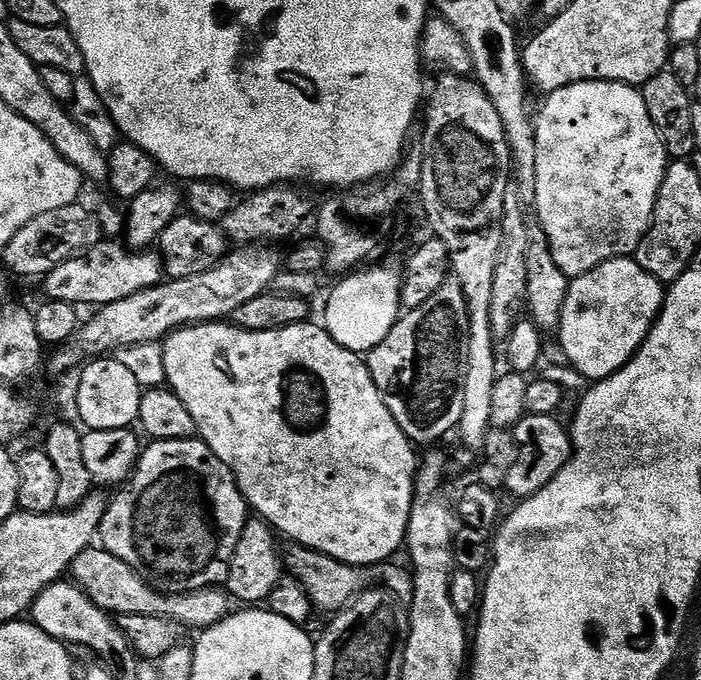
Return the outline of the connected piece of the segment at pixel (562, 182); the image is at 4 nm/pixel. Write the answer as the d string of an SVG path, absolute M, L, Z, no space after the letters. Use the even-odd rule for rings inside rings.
M591 80L566 86L562 90L547 93L540 113L535 113L536 145L538 146L538 174L536 175L536 207L535 216L540 219L542 230L546 230L546 238L550 242L550 254L554 254L554 262L558 262L558 270L568 276L569 281L577 280L582 274L594 270L594 266L602 266L602 262L610 262L623 256L635 257L642 238L652 225L654 206L658 198L658 190L662 186L662 178L666 174L670 157L666 146L662 146L662 138L658 138L658 130L654 130L654 122L650 122L650 114L646 110L644 93L639 87L631 84L619 84L609 80Z

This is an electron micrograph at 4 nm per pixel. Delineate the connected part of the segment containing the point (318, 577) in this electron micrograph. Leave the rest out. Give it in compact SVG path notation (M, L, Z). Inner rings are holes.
M289 543L282 552L282 568L291 579L297 580L298 583L306 590L308 597L312 599L313 609L320 608L327 614L337 611L338 605L336 600L344 600L343 602L351 602L365 591L371 580L374 579L384 583L383 587L392 593L393 596L408 607L412 604L414 598L414 584L411 571L404 565L398 566L396 562L385 562L375 565L373 570L363 568L353 568L350 564L343 564L329 556L323 556L320 552L316 552L313 548L304 548L300 544ZM371 572L373 572L371 576Z

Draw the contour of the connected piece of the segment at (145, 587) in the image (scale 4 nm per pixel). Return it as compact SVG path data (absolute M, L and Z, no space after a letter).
M102 546L88 548L74 558L70 569L71 579L103 612L119 618L128 615L152 615L158 618L176 620L185 629L203 630L213 628L227 618L234 608L234 601L223 587L203 588L185 592L183 596L170 596L151 588L134 569L126 566L122 558L114 558Z

